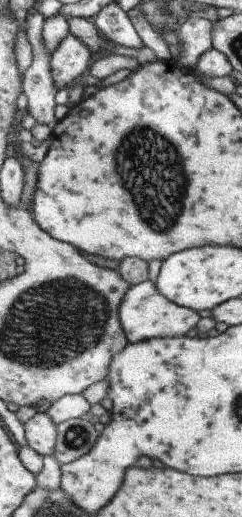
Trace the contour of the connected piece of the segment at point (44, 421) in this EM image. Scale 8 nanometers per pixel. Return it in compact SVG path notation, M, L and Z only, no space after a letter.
M45 411L37 413L24 424L25 438L28 446L43 456L56 458L57 454L57 422Z

